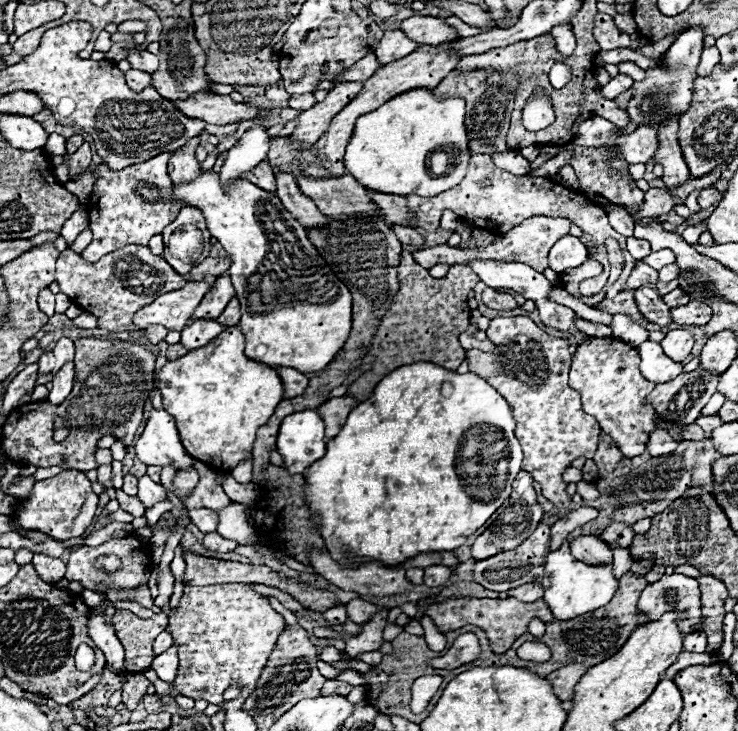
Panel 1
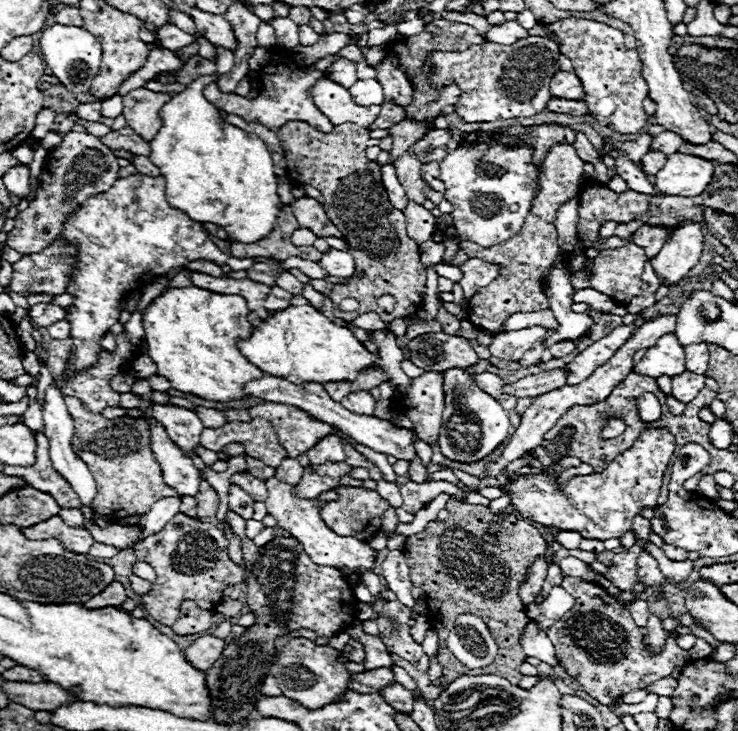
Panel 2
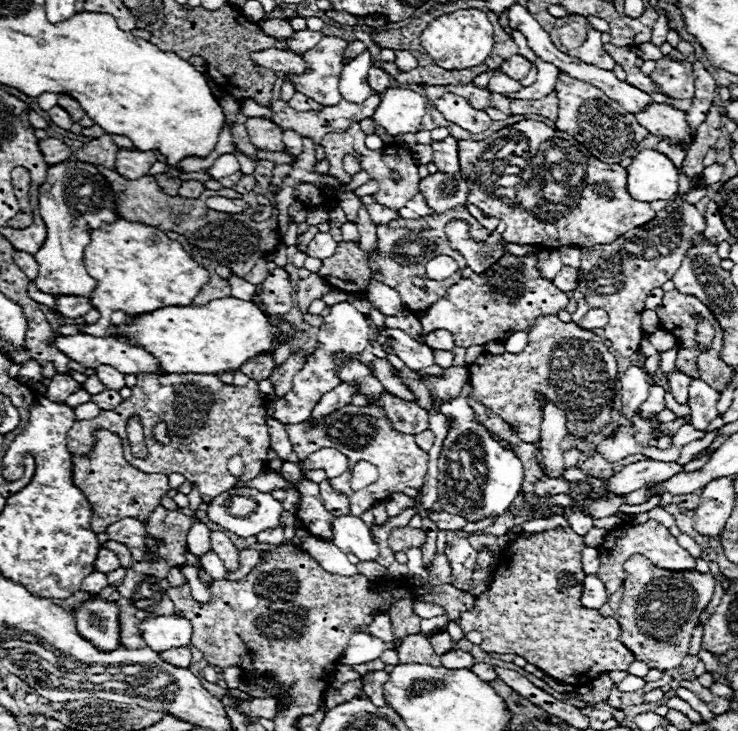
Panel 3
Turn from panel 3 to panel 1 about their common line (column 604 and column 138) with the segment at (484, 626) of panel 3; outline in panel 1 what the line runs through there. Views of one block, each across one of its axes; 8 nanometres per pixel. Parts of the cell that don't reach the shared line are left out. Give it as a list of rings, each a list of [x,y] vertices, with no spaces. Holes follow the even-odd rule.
[[[116,610],[112,624],[118,640],[126,650],[126,670],[136,674],[150,668],[154,660],[152,642],[162,630],[166,630],[168,616],[161,612],[144,619],[132,616],[130,610]]]

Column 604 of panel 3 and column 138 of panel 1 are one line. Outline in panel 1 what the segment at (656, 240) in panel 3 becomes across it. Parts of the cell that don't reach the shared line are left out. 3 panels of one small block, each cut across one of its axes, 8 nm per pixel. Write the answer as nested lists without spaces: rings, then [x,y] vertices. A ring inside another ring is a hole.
[[[128,244],[124,248],[118,248],[108,256],[102,256],[102,260],[94,264],[86,262],[80,254],[66,248],[58,256],[56,282],[60,286],[60,292],[66,294],[76,306],[80,306],[84,312],[90,312],[98,318],[98,328],[108,332],[140,330],[150,344],[162,342],[168,330],[164,326],[138,328],[132,322],[134,314],[140,308],[152,304],[156,296],[162,296],[164,292],[172,292],[186,284],[184,276],[176,274],[174,268],[162,256],[152,254],[148,246],[140,246],[140,244]]]

